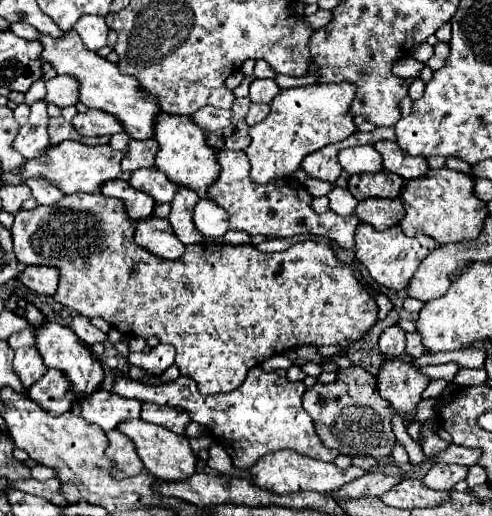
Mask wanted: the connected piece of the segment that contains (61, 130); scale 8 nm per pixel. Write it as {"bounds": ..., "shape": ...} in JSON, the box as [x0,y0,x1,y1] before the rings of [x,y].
{"bounds":[48,117,110,145],"shape":[[[54,117],[54,119],[50,119],[48,133],[50,133],[54,145],[58,145],[58,143],[62,143],[62,141],[66,141],[66,139],[80,141],[80,143],[84,143],[84,145],[102,145],[102,143],[108,143],[108,141],[110,141],[108,135],[102,135],[102,137],[84,137],[84,135],[80,135],[80,133],[72,127],[72,123],[64,121],[64,117]]]}

